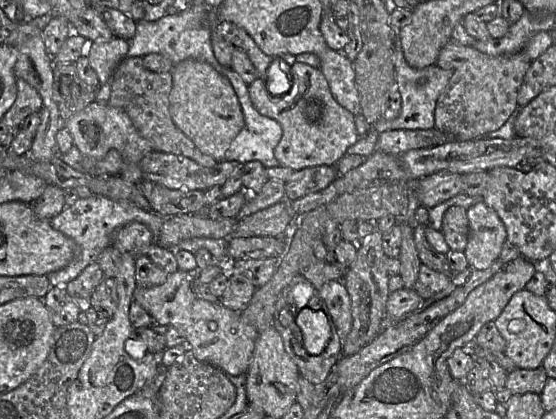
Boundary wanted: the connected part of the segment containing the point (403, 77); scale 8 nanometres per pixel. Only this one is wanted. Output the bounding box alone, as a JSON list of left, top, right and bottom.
[372,31,453,133]

